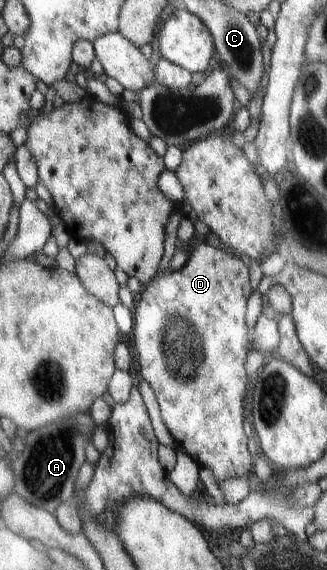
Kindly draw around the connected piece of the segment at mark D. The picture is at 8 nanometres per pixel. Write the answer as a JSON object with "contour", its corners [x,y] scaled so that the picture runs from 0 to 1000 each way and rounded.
{"contour":[[[633,426],[602,428],[575,439],[575,453],[547,474],[498,474],[483,477],[474,489],[446,502],[437,518],[419,533],[410,547],[413,574],[407,596],[425,623],[425,644],[431,660],[456,674],[474,691],[474,700],[486,712],[492,737],[511,758],[529,768],[538,784],[547,784],[609,821],[636,823],[648,828],[657,853],[694,839],[731,839],[752,835],[768,826],[771,804],[752,786],[752,765],[740,754],[743,737],[743,695],[749,695],[752,656],[743,646],[743,632],[755,621],[755,575],[749,575],[749,540],[752,530],[771,514],[758,491],[758,470],[752,470],[716,444],[694,446],[682,439],[667,439]]]}

